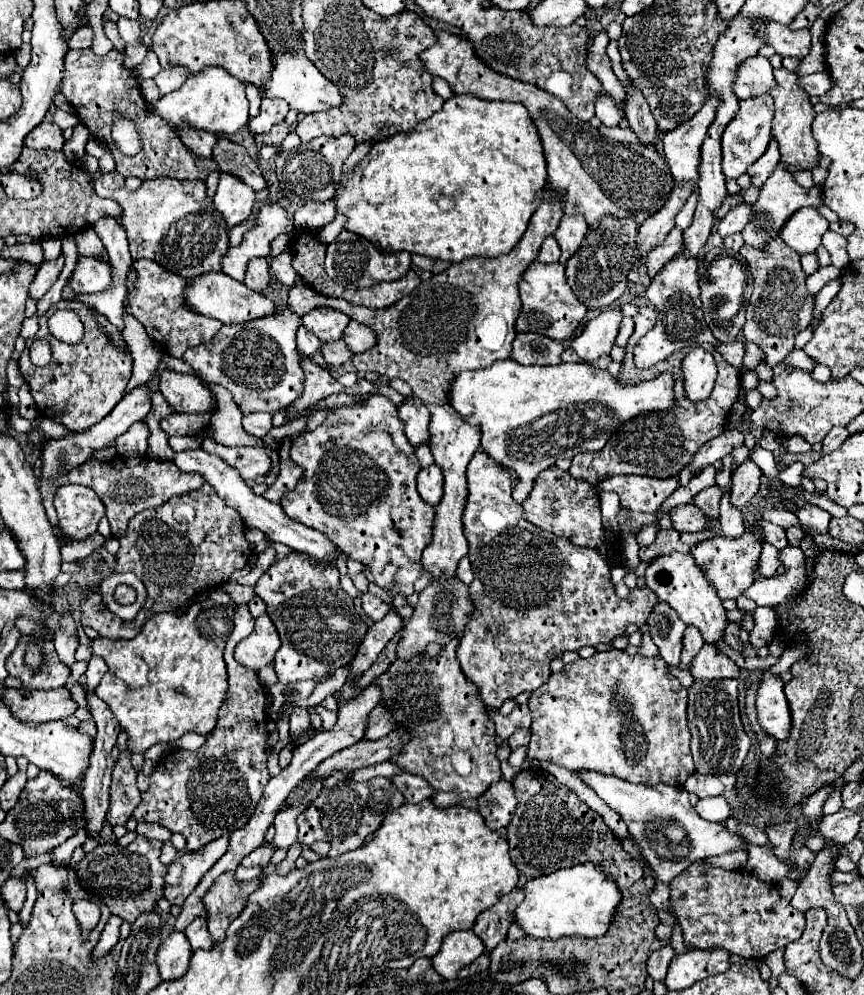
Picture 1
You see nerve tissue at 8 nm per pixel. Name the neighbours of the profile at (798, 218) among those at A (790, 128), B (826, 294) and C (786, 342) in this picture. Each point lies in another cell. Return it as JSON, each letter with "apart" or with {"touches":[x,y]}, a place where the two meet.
{"A":"apart","B":"apart","C":{"touches":[789,246]}}

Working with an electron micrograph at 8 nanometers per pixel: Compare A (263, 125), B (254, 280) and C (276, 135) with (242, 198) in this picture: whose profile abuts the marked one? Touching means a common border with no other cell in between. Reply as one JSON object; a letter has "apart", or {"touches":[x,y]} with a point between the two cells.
{"A":"apart","B":"apart","C":"apart"}

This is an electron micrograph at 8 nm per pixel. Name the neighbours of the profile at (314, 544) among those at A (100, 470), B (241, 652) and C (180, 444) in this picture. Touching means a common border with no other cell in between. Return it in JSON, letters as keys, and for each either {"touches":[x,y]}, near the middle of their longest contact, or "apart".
{"A":{"touches":[188,472]},"B":"apart","C":{"touches":[187,449]}}

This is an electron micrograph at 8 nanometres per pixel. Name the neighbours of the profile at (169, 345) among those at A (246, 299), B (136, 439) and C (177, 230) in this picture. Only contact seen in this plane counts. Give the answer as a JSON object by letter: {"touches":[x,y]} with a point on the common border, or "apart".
{"A":{"touches":[197,311]},"B":"apart","C":{"touches":[163,267]}}

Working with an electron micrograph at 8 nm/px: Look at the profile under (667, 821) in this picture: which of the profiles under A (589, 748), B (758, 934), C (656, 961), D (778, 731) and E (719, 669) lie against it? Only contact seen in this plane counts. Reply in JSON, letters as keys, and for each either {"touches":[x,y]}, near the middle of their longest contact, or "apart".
{"A":{"touches":[628,780]},"B":{"touches":[685,869]},"C":"apart","D":"apart","E":"apart"}

